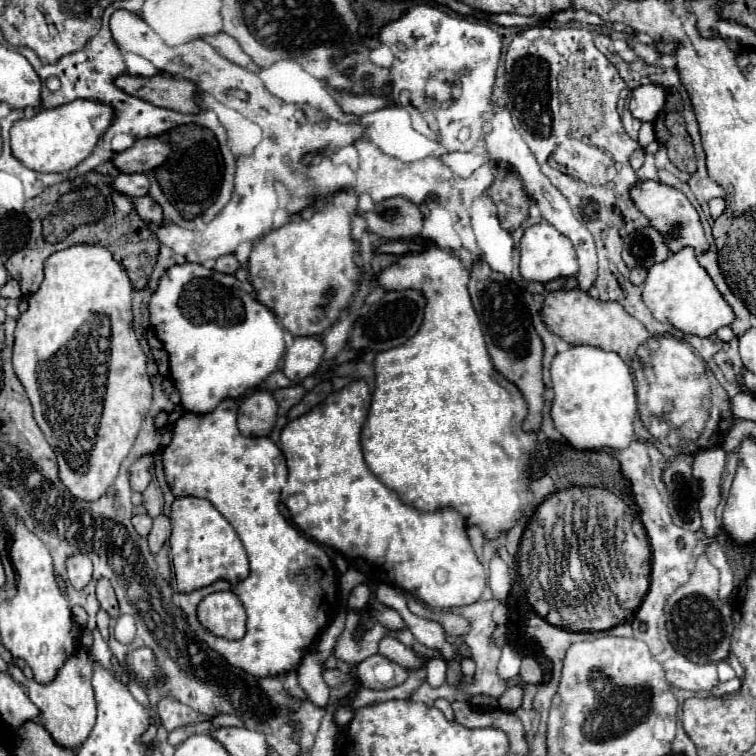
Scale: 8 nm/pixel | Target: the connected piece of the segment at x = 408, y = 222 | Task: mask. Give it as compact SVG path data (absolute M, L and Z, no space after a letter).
M389 198L375 206L373 212L363 214L367 230L383 240L413 238L421 232L423 216L419 208L403 198Z

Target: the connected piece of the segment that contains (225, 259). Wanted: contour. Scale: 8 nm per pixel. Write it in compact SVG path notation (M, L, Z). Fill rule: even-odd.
M227 254L227 256L221 256L215 264L215 270L217 272L223 272L223 274L235 274L237 270L241 268L239 260L233 256L233 254Z

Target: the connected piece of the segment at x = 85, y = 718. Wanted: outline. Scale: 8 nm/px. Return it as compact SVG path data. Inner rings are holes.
M79 652L63 664L63 668L51 684L41 686L35 680L27 682L29 700L41 710L39 720L43 728L51 734L51 738L55 738L55 742L59 742L59 746L67 746L69 750L83 744L95 726L95 698L91 688L91 674L93 670L87 652Z

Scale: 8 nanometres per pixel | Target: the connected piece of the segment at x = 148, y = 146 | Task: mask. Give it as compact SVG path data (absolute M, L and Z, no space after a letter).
M139 138L129 150L123 150L113 156L113 164L119 172L147 172L165 162L171 148L167 140L159 138Z

